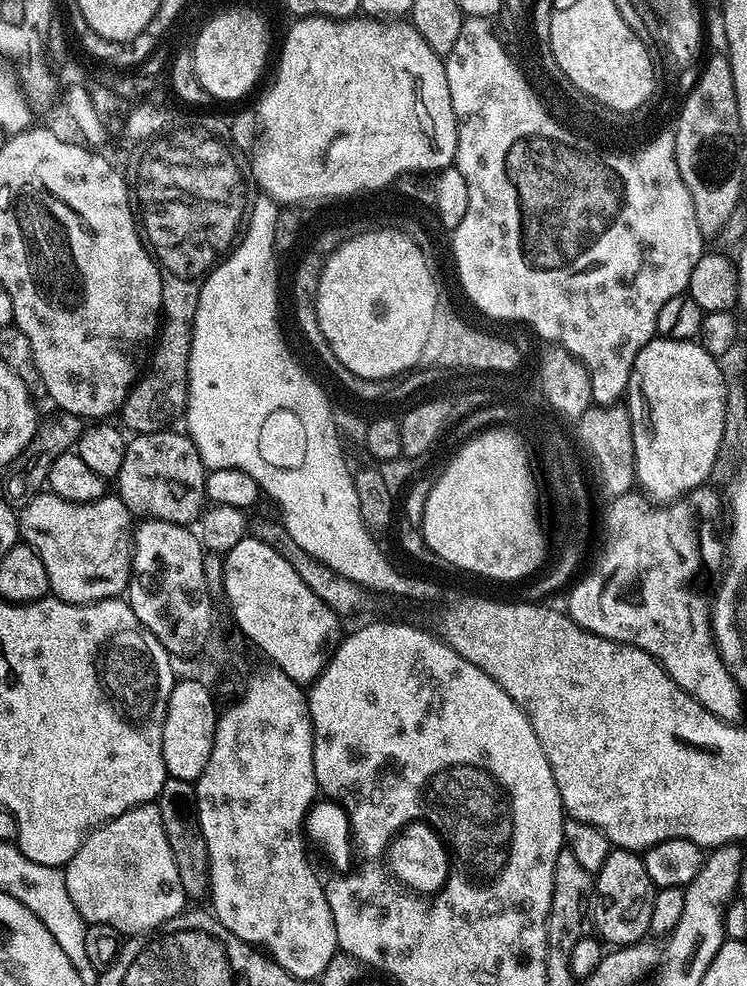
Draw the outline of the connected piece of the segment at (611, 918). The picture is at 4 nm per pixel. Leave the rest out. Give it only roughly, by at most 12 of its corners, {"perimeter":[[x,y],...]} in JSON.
{"perimeter":[[613,847],[595,873],[595,935],[645,939],[658,889],[643,855]]}

